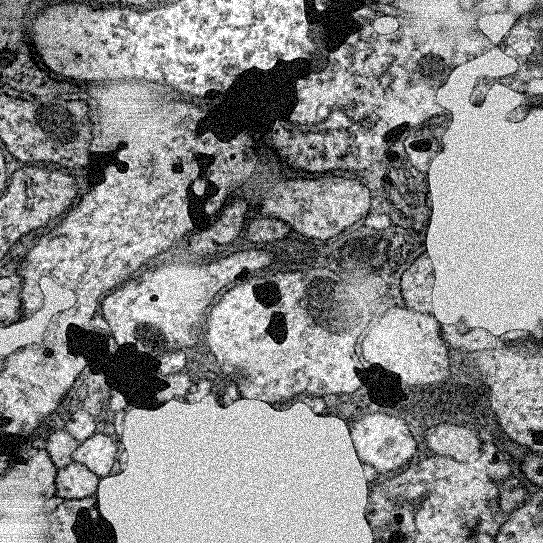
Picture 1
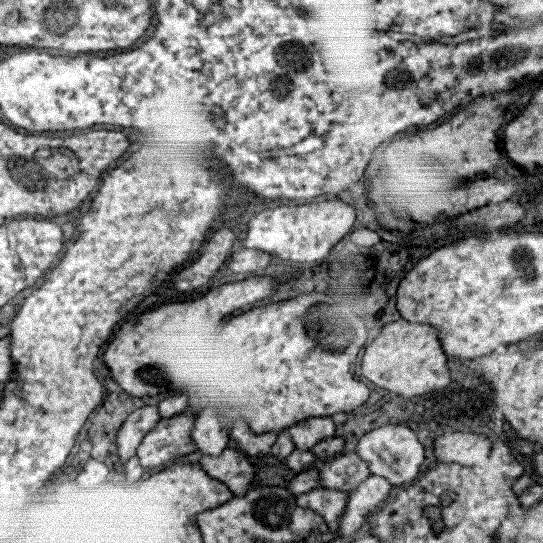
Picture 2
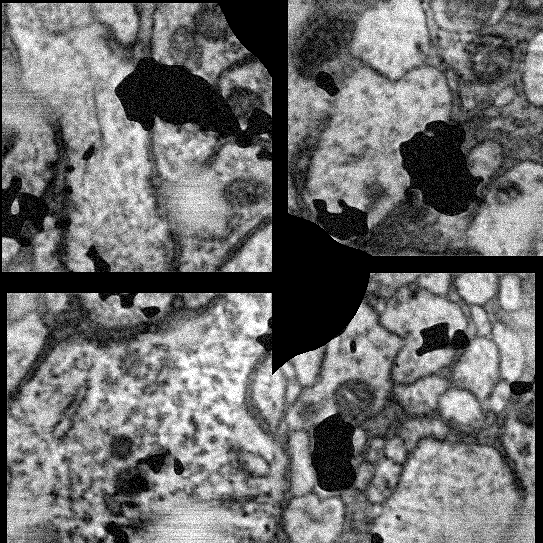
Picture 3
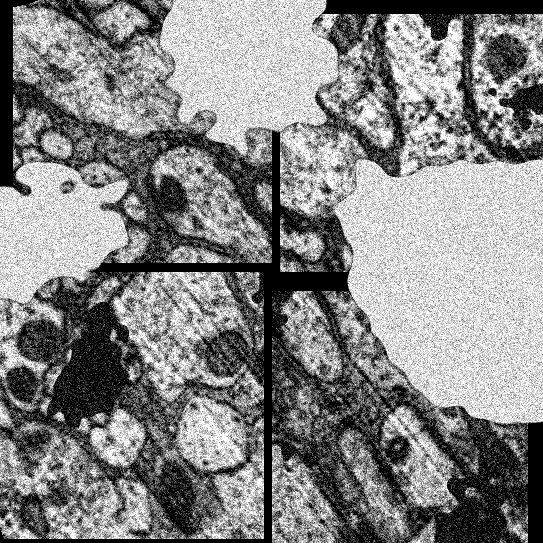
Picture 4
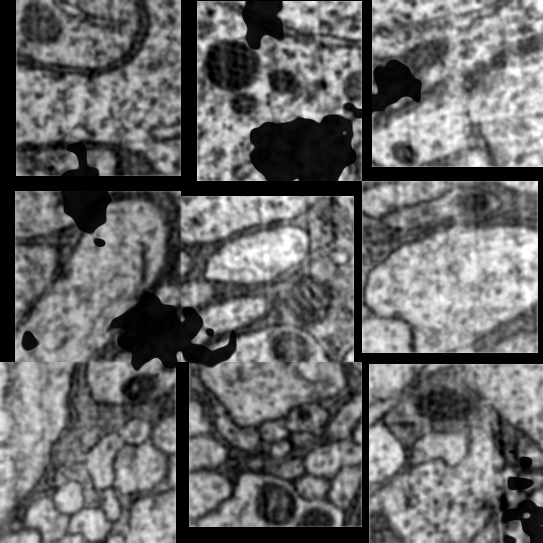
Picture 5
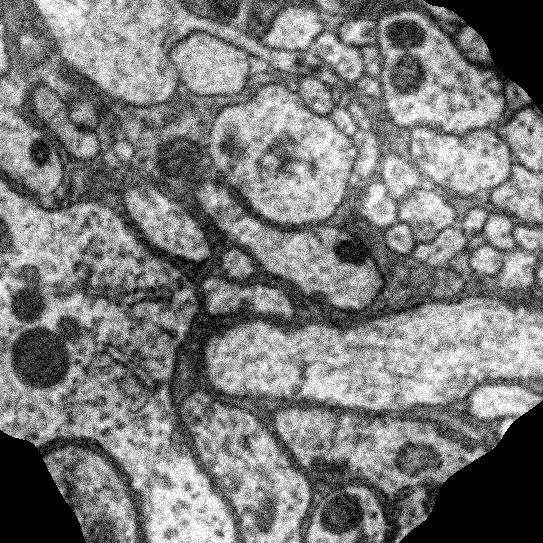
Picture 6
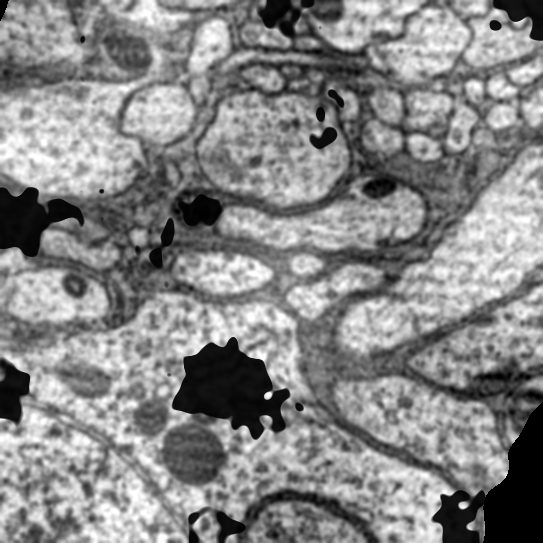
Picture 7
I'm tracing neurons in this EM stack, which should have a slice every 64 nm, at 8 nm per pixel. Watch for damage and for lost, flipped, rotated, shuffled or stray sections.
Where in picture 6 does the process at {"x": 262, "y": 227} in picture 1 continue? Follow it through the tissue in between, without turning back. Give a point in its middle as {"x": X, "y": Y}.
{"x": 236, "y": 263}

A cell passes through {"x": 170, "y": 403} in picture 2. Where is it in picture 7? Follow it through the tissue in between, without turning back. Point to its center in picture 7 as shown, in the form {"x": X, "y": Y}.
{"x": 423, "y": 147}

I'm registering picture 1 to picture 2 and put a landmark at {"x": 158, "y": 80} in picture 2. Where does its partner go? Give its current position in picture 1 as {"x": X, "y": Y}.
{"x": 191, "y": 41}

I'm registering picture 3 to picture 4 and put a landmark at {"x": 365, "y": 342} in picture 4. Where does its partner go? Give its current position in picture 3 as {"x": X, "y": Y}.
{"x": 28, "y": 413}

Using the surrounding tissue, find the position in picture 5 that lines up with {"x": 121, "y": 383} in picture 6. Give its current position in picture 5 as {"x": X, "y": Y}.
{"x": 167, "y": 116}

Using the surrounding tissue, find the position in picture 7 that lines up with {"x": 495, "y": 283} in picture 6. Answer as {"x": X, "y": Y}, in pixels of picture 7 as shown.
{"x": 520, "y": 131}

